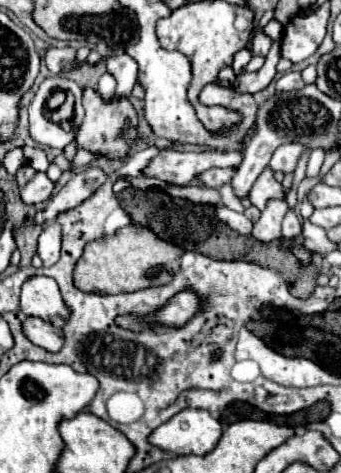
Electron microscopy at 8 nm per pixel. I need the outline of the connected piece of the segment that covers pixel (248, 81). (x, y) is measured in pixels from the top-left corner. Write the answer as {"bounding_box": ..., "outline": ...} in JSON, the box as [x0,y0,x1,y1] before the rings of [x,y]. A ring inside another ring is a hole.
{"bounding_box":[233,42,281,94],"outline":[[[273,42],[271,50],[269,50],[269,54],[267,54],[267,60],[265,60],[265,64],[263,64],[263,68],[257,70],[257,72],[251,72],[251,74],[249,74],[249,72],[241,74],[241,76],[235,80],[233,88],[235,88],[237,92],[247,92],[247,94],[255,94],[255,92],[263,90],[263,88],[275,78],[275,74],[277,74],[275,66],[277,66],[279,58],[281,58],[281,54],[279,54],[279,42]]]}

